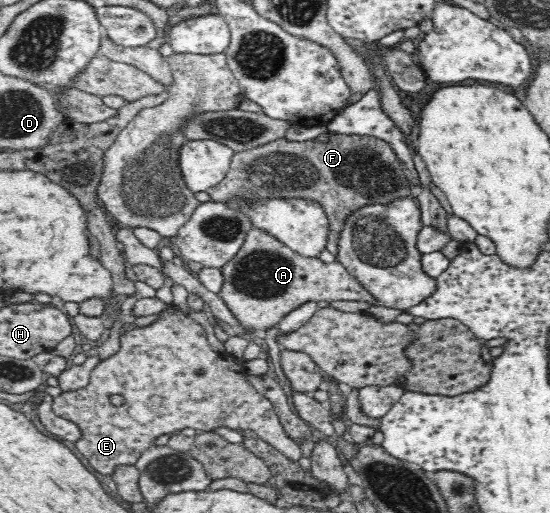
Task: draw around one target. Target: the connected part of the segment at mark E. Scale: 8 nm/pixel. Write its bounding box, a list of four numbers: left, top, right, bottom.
[52,310,301,475]

